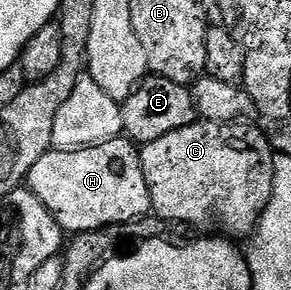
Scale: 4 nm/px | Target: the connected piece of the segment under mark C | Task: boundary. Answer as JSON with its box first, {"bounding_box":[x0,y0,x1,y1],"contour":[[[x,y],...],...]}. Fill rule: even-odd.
{"bounding_box":[140,120,275,240],"contour":[[[198,120],[187,128],[176,129],[175,132],[161,136],[158,140],[146,143],[140,149],[140,166],[143,168],[144,179],[147,181],[149,202],[154,215],[172,222],[183,222],[194,226],[200,233],[209,236],[224,236],[229,240],[238,240],[243,236],[250,237],[255,231],[261,216],[274,192],[274,160],[275,151],[263,130],[247,122],[221,123]]]}

